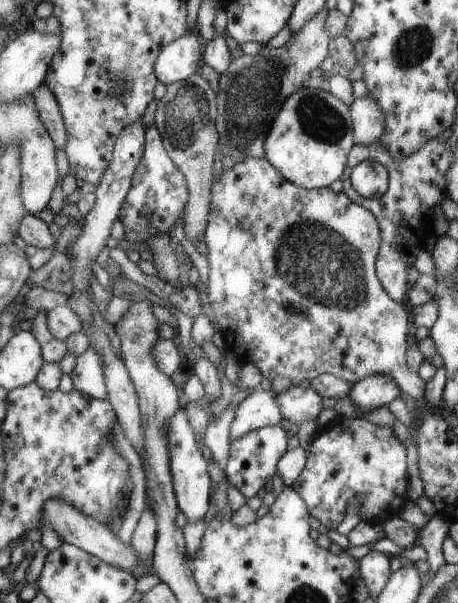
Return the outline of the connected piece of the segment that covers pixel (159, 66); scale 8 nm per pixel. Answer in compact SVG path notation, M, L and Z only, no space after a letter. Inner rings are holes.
M182 35L163 47L156 58L156 78L164 85L187 79L197 73L201 59L201 45L198 37Z

